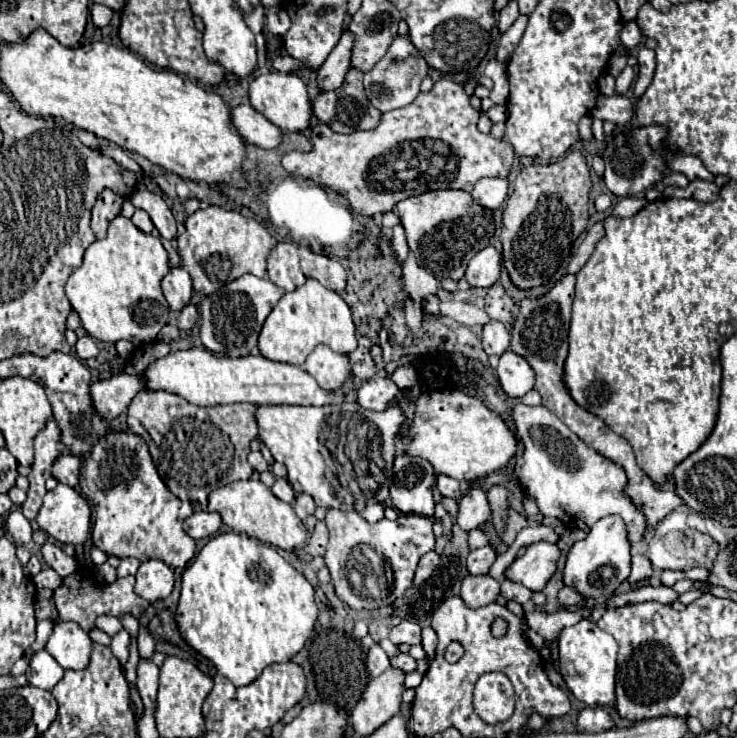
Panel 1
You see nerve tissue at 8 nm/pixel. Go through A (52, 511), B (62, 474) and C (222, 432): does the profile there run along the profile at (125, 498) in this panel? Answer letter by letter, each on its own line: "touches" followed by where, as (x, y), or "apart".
A: touches (91, 508)
B: touches (80, 471)
C: touches (156, 469)

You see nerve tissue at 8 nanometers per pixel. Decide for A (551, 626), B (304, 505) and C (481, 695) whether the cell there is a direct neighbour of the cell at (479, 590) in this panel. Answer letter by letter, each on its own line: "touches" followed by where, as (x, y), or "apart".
A: apart
B: apart
C: apart

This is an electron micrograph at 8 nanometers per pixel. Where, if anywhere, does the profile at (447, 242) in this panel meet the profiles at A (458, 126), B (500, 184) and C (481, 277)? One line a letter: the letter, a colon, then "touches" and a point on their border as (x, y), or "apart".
A: touches (430, 191)
B: touches (479, 203)
C: touches (473, 257)

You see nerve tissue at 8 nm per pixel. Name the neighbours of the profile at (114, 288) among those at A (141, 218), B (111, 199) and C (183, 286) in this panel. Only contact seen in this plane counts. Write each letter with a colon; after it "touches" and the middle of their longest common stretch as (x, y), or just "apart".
A: touches (139, 227)
B: touches (107, 227)
C: touches (163, 292)

